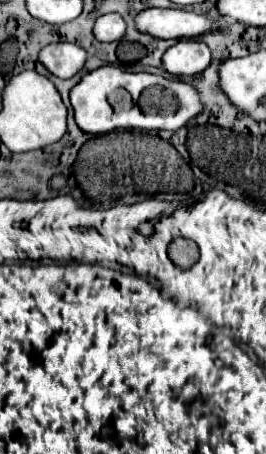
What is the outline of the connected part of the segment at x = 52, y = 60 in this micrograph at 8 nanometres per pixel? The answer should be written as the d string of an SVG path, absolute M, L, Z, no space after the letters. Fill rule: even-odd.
M70 42L48 44L40 52L42 66L58 78L72 78L84 66L84 60L86 60L86 52Z

